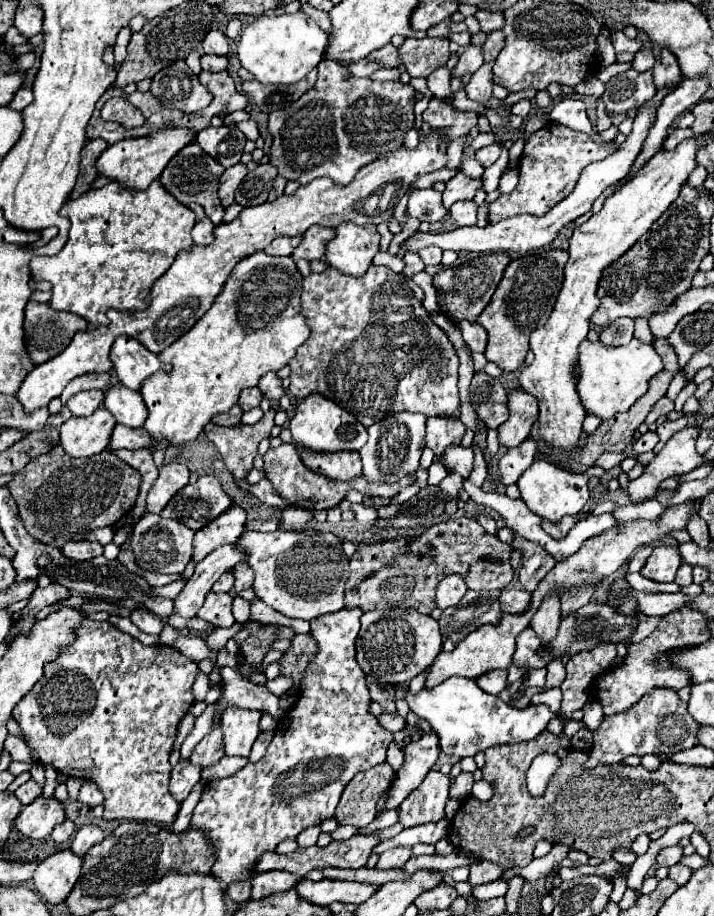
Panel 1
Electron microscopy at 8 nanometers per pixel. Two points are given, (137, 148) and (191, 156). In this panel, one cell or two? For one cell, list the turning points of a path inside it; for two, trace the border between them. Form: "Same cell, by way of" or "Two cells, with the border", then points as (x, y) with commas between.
Two cells, with the border (159, 180), (160, 175), (165, 171), (166, 165), (168, 165), (168, 163), (184, 147), (190, 146), (192, 143), (197, 142)

